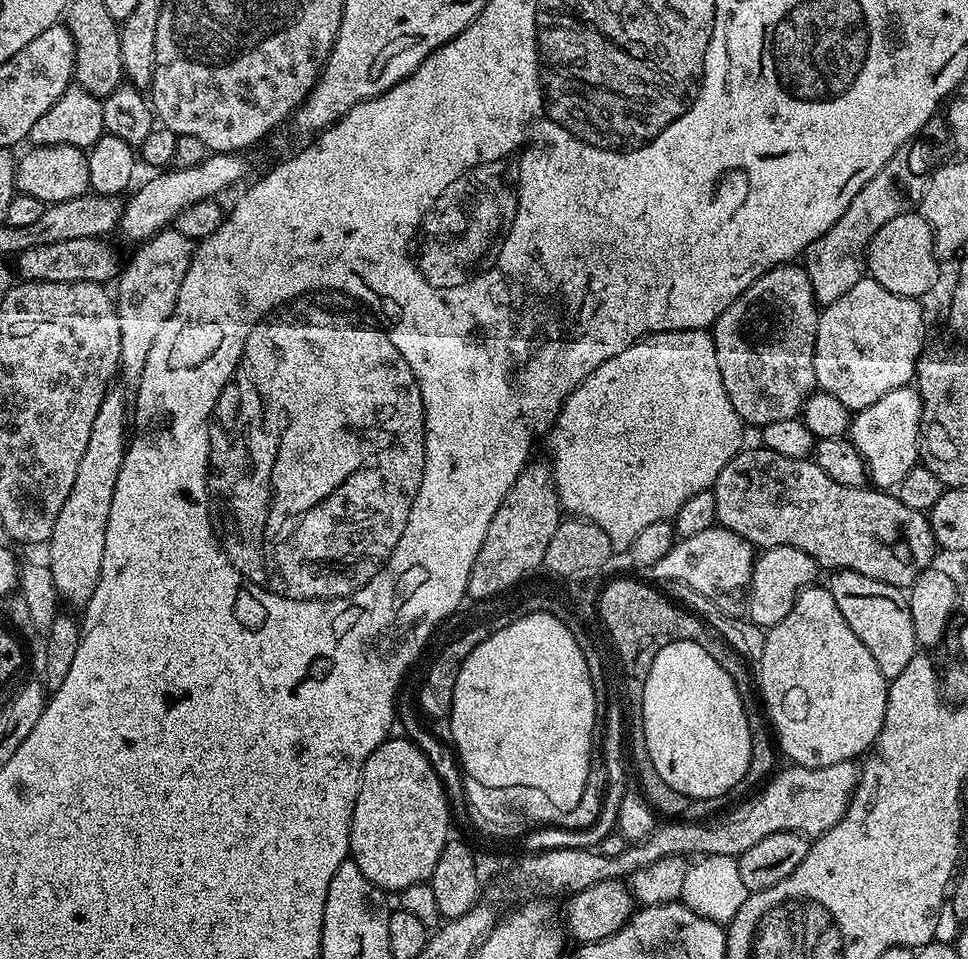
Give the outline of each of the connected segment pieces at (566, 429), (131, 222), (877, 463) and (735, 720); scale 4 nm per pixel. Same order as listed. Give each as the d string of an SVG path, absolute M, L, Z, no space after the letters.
M699 328L685 332L653 332L642 337L638 342L626 346L626 350L622 350L622 354L614 354L614 358L602 362L598 366L598 370L591 372L564 399L562 410L556 415L556 421L552 423L552 428L546 437L548 452L552 455L552 460L550 459L552 480L556 483L556 493L560 499L561 509L569 517L579 518L580 508L578 506L588 506L586 504L588 500L586 498L582 500L582 496L590 496L592 488L594 488L594 496L600 496L596 492L602 492L602 490L598 490L598 486L602 484L602 464L606 464L606 456L632 456L632 537L638 538L638 533L646 530L646 526L663 520L671 521L675 517L676 511L682 506L682 502L694 498L694 494L702 494L711 489L718 474L722 474L722 466L726 466L726 462L730 462L730 458L737 456L741 448L745 447L744 431L746 431L746 425L734 410L734 406L730 406L726 386L722 386L722 373L718 371L718 354L714 350L711 331Z
M209 154L198 166L160 170L152 174L132 197L127 197L118 225L119 234L128 240L136 240L135 242L146 241L169 227L172 219L186 210L186 206L219 197L219 192L226 191L231 184L236 184L243 178L244 158L240 154Z
M905 386L898 390L890 390L890 394L882 394L882 398L878 398L878 402L874 402L874 406L866 406L861 412L857 412L851 417L850 439L852 445L856 447L858 454L862 454L864 464L868 468L869 481L877 489L895 489L896 485L902 482L902 478L906 478L906 474L910 474L910 470L917 467L921 442L920 419L923 409L920 393L916 391L915 387Z
M679 640L658 650L650 666L649 698L644 700L643 713L647 717L646 750L649 751L654 770L666 786L678 790L689 801L696 802L724 796L736 783L739 785L743 781L752 757L748 713L742 706L742 698L738 698L738 690L730 674L726 674L726 670L722 670L722 666L718 666L718 662L714 662L702 646L689 640Z

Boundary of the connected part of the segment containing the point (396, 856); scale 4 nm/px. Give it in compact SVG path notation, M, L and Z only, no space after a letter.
M389 738L366 758L360 775L360 789L350 826L350 858L370 878L370 882L388 894L398 894L406 886L428 882L434 874L439 855L450 839L448 833L450 805L444 783L433 770L431 762L411 739Z

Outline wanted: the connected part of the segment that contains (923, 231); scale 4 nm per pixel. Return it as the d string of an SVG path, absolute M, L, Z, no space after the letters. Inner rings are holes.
M909 210L898 218L890 218L870 242L867 275L894 294L921 298L934 285L937 264L934 240L930 224L919 211Z

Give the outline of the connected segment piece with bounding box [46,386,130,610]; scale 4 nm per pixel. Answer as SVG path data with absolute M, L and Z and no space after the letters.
M113 386L98 406L98 418L94 418L94 430L90 430L90 442L86 442L86 454L74 477L70 498L66 498L58 519L54 522L54 534L48 540L46 563L54 574L54 586L65 605L73 604L83 609L98 586L102 574L102 550L106 550L106 522L110 522L110 502L114 498L114 486L118 486L118 470L124 461L126 432L124 423L130 420L130 404L124 401L125 389Z

